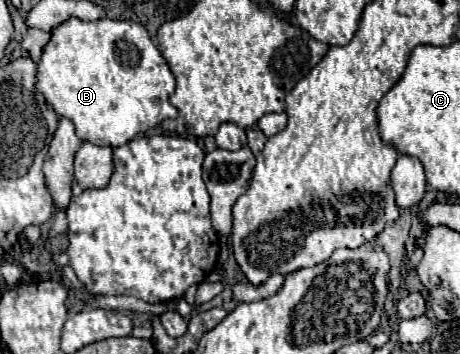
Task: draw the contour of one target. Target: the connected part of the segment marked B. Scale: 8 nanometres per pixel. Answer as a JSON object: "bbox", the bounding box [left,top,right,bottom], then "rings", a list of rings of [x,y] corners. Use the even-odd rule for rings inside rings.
{"bbox":[36,18,178,146],"rings":[[[68,18],[52,30],[52,36],[42,50],[42,58],[36,68],[36,90],[44,94],[46,102],[60,118],[68,118],[82,140],[96,146],[122,146],[134,136],[156,128],[166,118],[176,118],[178,110],[170,104],[170,94],[174,92],[174,76],[150,40],[148,30],[130,20],[110,20],[100,18],[94,22],[84,22],[78,18]]]}

